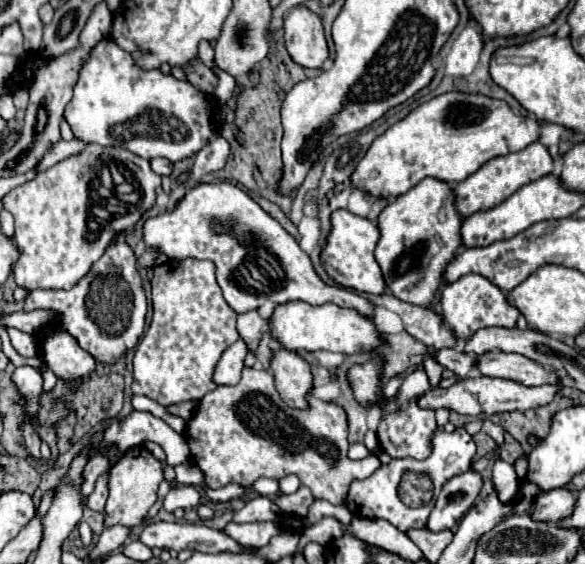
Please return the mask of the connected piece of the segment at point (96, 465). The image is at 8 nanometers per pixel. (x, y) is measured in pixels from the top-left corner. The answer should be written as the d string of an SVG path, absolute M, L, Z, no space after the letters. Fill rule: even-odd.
M96 454L96 456L90 458L90 462L88 462L86 470L84 470L84 484L82 484L82 494L84 494L84 498L88 498L88 494L94 490L96 478L98 478L102 472L106 472L108 468L110 468L110 460L108 460L106 456Z

